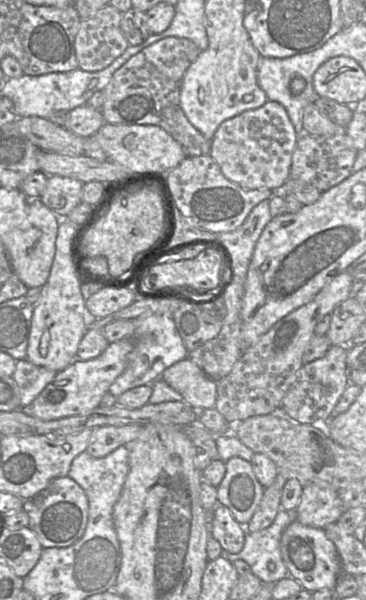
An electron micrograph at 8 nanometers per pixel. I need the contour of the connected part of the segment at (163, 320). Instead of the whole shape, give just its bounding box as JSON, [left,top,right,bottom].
[109,314,189,403]

